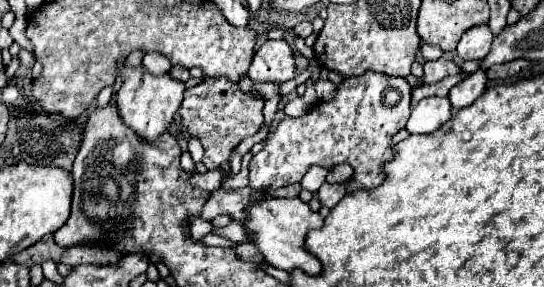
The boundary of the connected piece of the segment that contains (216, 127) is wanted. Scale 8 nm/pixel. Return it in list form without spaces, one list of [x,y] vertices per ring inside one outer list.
[[[203,80],[201,84],[187,88],[185,90],[185,100],[181,104],[181,118],[183,118],[183,126],[187,128],[187,132],[191,136],[197,136],[205,148],[205,156],[203,156],[203,164],[207,166],[207,170],[221,170],[223,178],[231,178],[231,166],[229,166],[229,156],[231,150],[245,138],[245,136],[253,136],[261,124],[263,124],[263,98],[251,98],[249,94],[245,94],[239,84],[231,84],[231,80]]]

